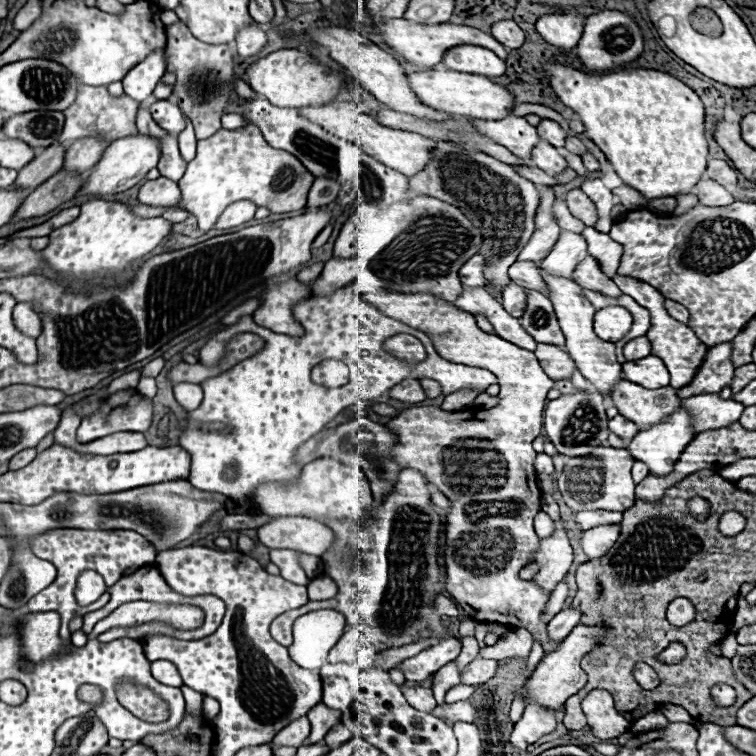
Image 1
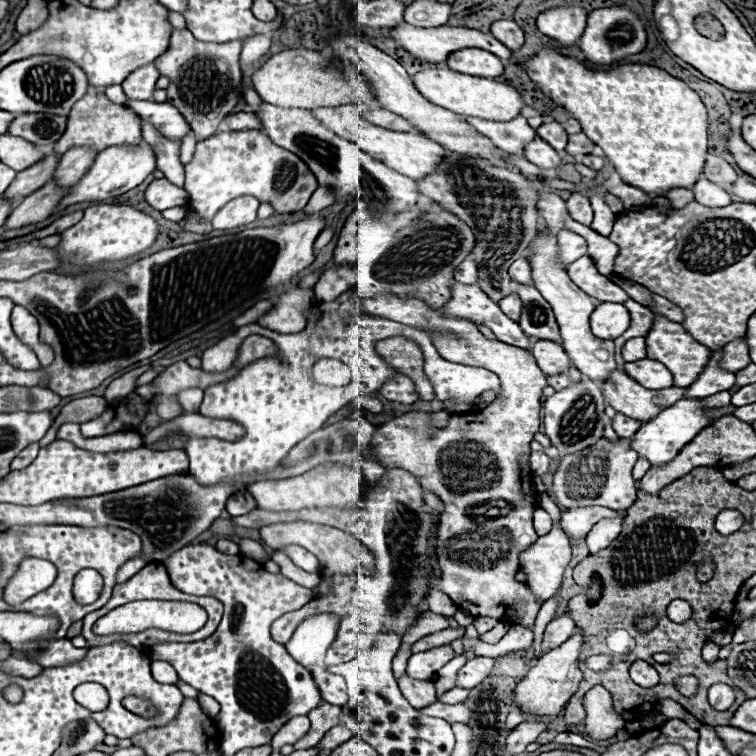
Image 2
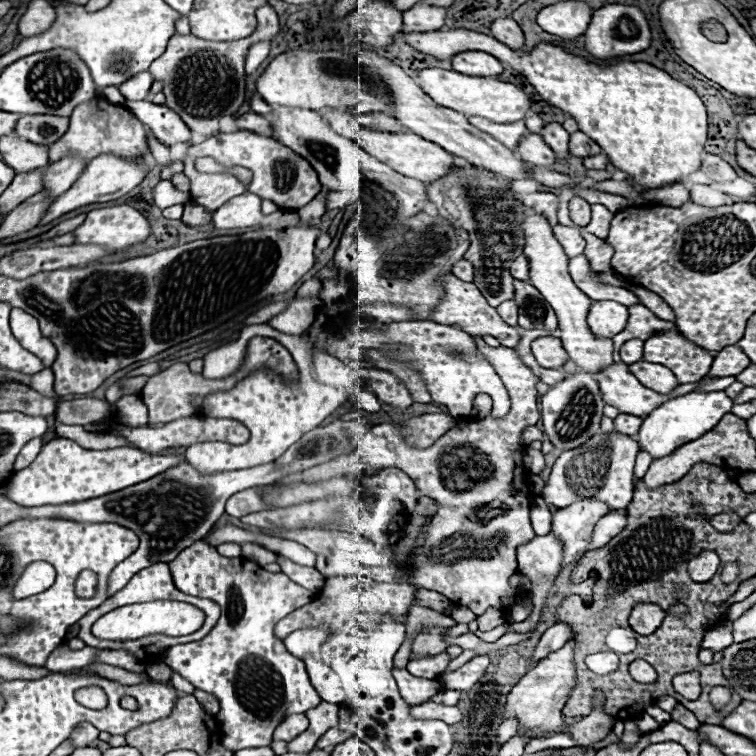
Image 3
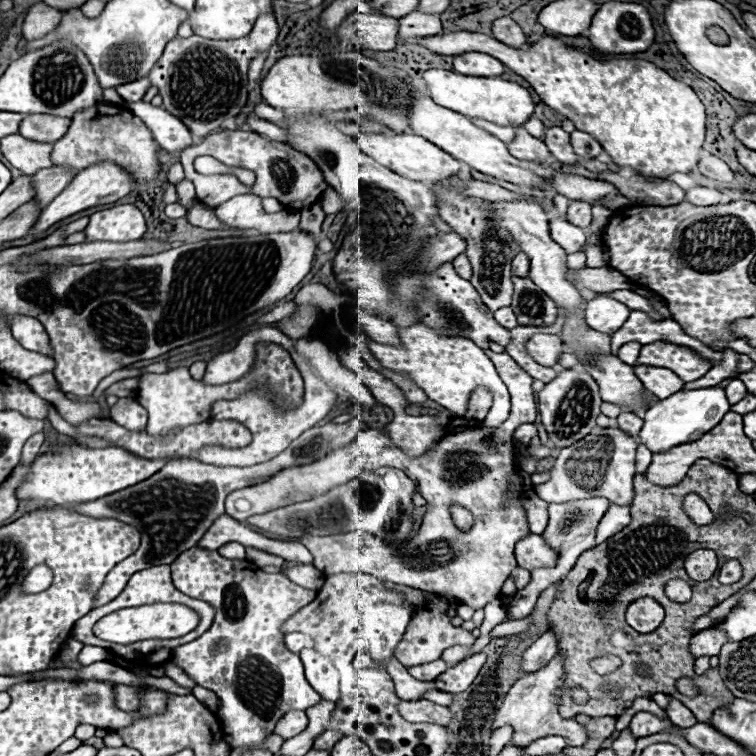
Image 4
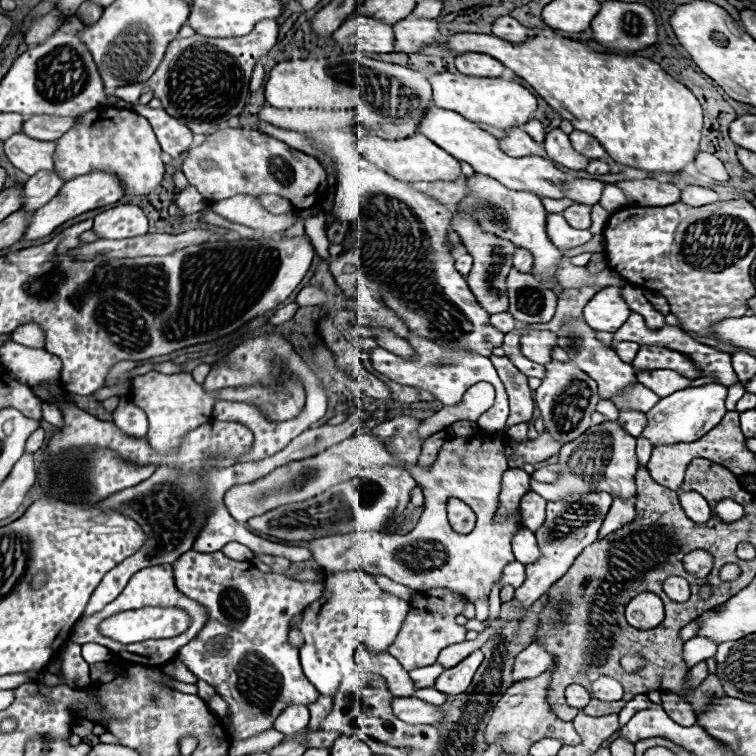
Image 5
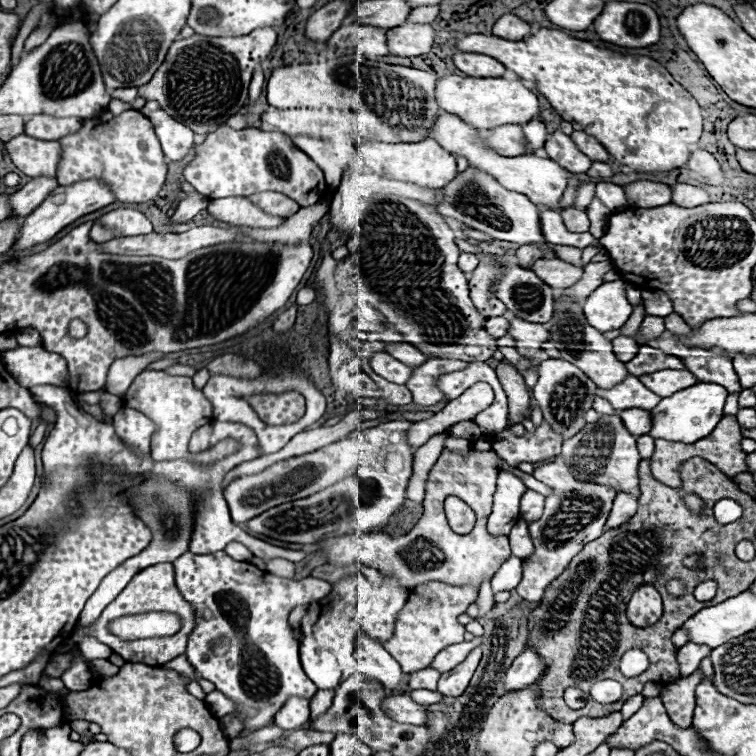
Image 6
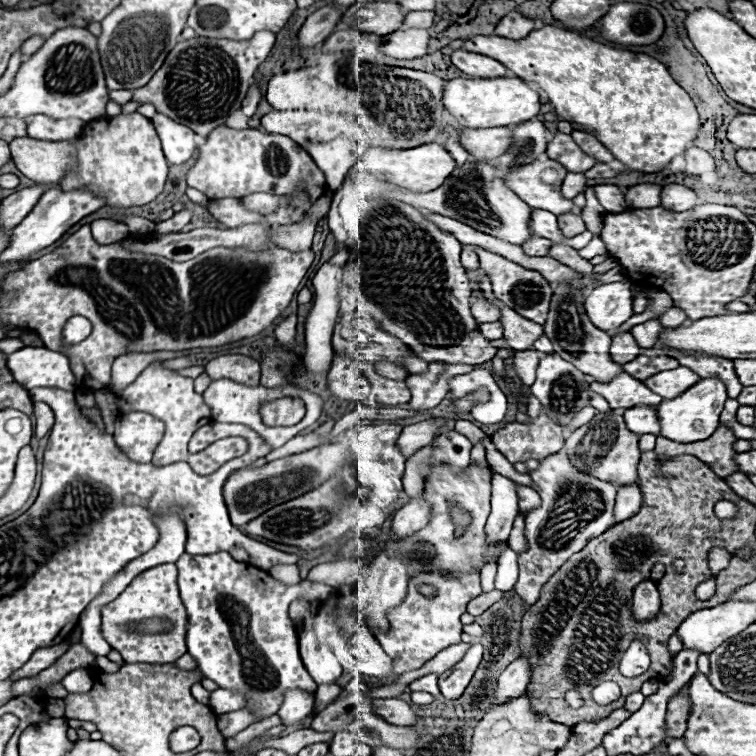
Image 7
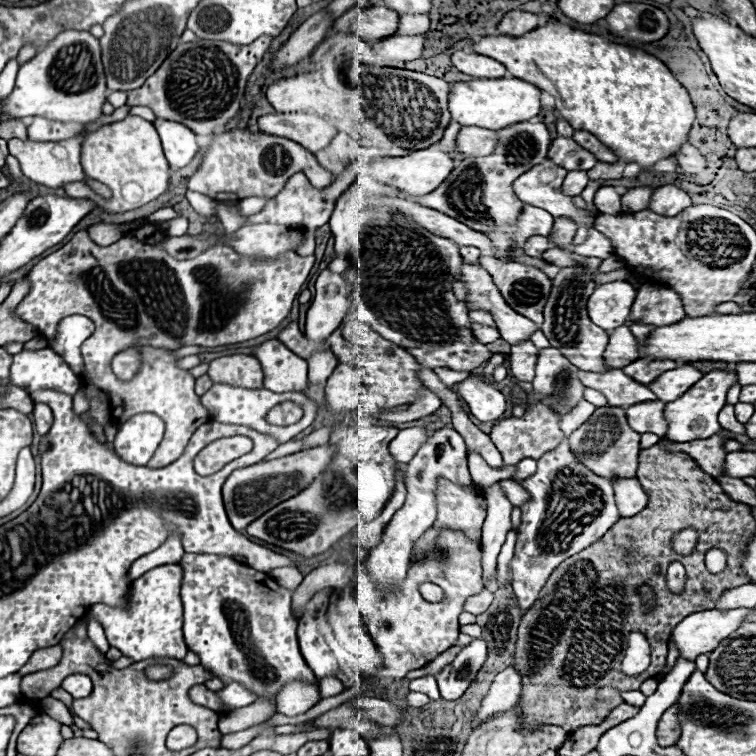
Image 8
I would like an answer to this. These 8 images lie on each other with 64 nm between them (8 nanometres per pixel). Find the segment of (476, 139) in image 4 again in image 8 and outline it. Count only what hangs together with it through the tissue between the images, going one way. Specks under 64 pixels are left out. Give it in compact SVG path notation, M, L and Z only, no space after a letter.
M546 160L526 174L522 174L514 182L514 192L524 204L544 208L550 212L554 218L570 218L576 220L580 226L592 226L594 216L588 214L586 210L574 206L572 196L566 196L562 192L562 182L564 182L566 170L554 164L552 160Z

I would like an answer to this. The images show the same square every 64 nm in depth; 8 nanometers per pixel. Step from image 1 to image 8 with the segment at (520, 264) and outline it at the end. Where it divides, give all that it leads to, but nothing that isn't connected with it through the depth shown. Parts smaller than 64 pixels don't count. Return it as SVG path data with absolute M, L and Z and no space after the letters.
M532 236L532 238L528 238L526 244L524 244L524 252L526 252L528 256L534 256L534 258L540 258L542 252L546 252L548 248L550 248L550 242L548 242L548 238L544 238L544 236Z

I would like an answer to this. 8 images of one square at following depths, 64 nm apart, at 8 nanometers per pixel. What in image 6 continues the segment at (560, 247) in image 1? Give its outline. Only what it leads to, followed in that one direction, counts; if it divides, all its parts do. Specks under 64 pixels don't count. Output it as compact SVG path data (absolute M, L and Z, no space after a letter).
M554 210L540 212L540 230L550 244L586 248L588 244L594 242L594 236L590 232L568 232L560 218L560 212L554 212Z

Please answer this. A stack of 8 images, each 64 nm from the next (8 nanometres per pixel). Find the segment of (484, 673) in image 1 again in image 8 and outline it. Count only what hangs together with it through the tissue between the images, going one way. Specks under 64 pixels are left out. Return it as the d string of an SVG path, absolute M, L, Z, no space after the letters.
M482 638L472 640L460 650L460 654L438 672L438 688L444 700L458 700L476 678L476 672L484 666L488 648Z

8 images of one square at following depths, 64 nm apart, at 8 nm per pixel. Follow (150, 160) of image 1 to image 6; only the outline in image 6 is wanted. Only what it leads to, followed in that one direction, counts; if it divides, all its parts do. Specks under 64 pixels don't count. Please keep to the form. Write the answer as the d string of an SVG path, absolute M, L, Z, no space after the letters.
M82 180L82 182L70 184L70 186L58 186L56 192L52 192L52 196L48 196L48 200L44 200L44 204L40 204L40 208L36 208L36 212L32 212L24 218L20 236L16 238L10 252L22 254L22 252L32 250L36 244L48 244L60 230L64 230L74 220L78 220L94 210L100 210L112 202L114 202L114 194L100 180Z

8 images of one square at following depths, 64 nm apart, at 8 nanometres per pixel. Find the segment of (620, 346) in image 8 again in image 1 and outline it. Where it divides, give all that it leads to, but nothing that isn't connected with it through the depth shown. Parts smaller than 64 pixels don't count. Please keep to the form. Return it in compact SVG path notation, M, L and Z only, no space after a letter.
M646 336L634 338L624 346L626 360L638 360L640 356L646 356L646 354L650 354L650 342L648 342Z

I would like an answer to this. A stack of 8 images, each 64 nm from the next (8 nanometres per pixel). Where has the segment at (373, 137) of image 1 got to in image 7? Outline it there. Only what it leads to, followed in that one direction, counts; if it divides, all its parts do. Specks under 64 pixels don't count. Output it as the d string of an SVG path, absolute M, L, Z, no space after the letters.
M436 142L422 144L420 148L408 148L408 150L388 150L388 148L370 148L360 158L368 172L372 172L376 178L384 182L392 182L396 186L402 186L410 192L430 192L436 190L444 180L452 174L452 168L456 168L454 158Z

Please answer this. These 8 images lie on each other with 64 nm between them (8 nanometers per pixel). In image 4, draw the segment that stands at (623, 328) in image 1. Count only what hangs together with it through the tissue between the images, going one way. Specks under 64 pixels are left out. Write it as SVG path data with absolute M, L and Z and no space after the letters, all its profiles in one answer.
M600 294L592 298L584 310L586 324L592 330L598 330L604 334L614 334L628 320L628 314L630 314L630 308L608 294Z

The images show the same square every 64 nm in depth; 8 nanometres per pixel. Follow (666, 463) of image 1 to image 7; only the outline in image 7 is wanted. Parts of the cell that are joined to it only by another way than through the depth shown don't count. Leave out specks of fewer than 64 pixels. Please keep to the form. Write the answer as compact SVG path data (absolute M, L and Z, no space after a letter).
M704 378L674 400L662 400L658 406L658 418L660 418L660 436L674 440L674 442L698 442L712 436L712 432L718 428L718 418L726 402L726 384L720 378Z

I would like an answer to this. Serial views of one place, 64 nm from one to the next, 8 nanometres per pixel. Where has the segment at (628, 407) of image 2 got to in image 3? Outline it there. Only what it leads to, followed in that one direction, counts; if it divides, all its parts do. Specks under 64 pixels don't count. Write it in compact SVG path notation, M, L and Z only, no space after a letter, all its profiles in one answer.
M614 362L612 368L604 370L604 372L596 372L594 376L600 384L600 392L606 404L618 408L624 414L632 414L632 416L648 416L648 412L652 412L654 408L658 408L664 400L670 400L672 396L682 396L686 392L692 392L700 386L700 382L692 382L692 384L680 384L672 394L662 396L646 386L642 386L636 376L632 376L628 372L628 366L624 362Z

